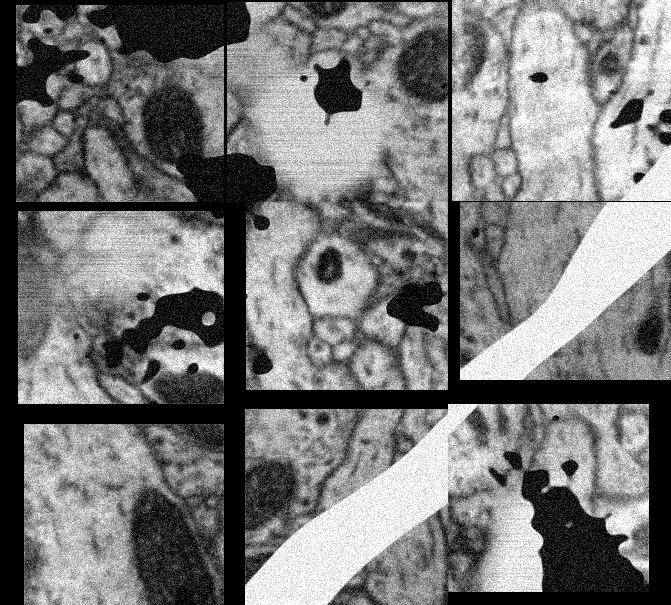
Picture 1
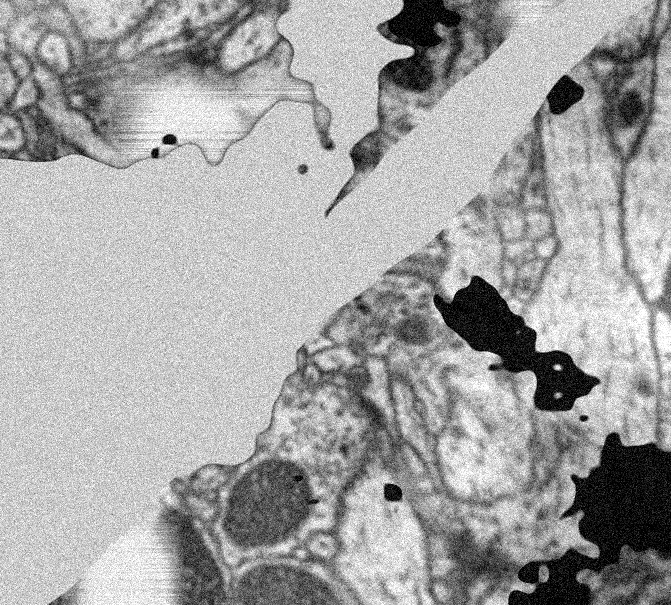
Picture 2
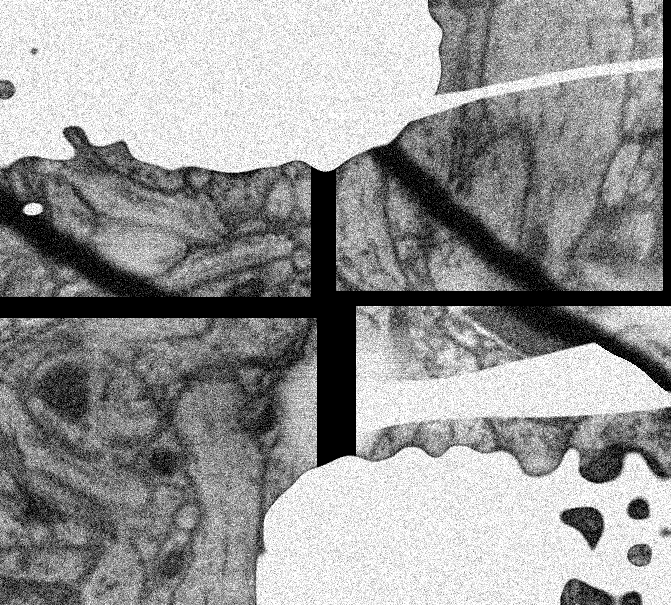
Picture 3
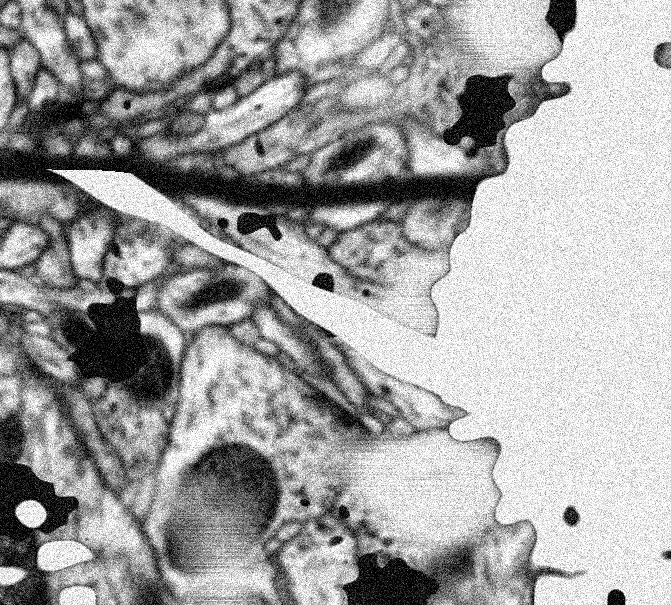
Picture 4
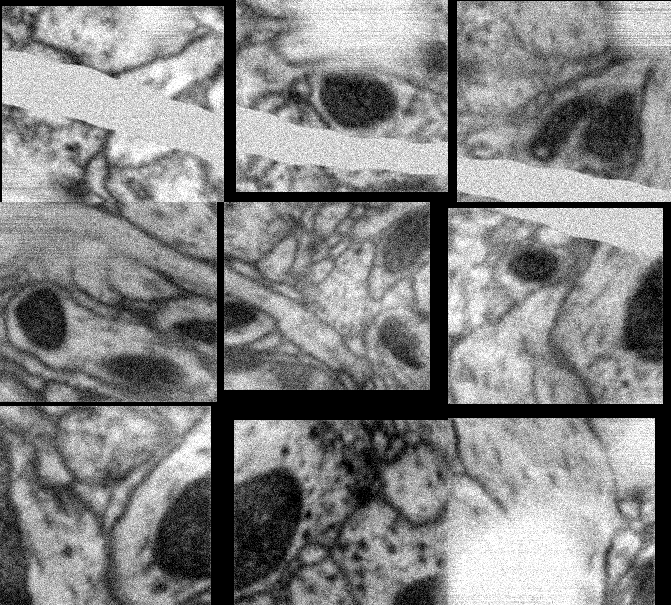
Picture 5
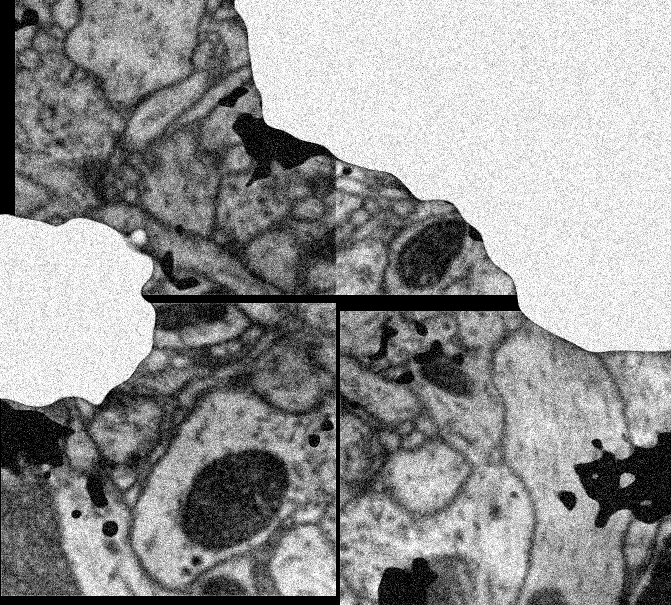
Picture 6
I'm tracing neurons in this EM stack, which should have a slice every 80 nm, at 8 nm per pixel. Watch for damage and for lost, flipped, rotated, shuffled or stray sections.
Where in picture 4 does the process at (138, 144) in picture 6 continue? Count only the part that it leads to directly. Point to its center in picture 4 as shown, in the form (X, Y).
(274, 99)

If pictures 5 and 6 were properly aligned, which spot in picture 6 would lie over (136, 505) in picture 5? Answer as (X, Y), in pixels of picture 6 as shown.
(161, 480)

